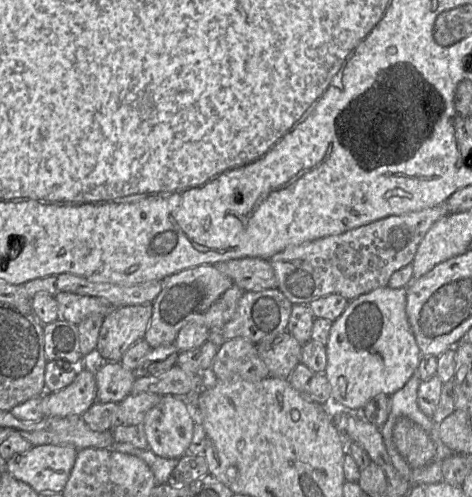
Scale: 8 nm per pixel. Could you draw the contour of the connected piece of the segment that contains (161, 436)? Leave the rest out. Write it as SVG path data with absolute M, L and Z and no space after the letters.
M163 395L142 422L149 449L159 457L179 459L191 443L195 422L184 397Z

